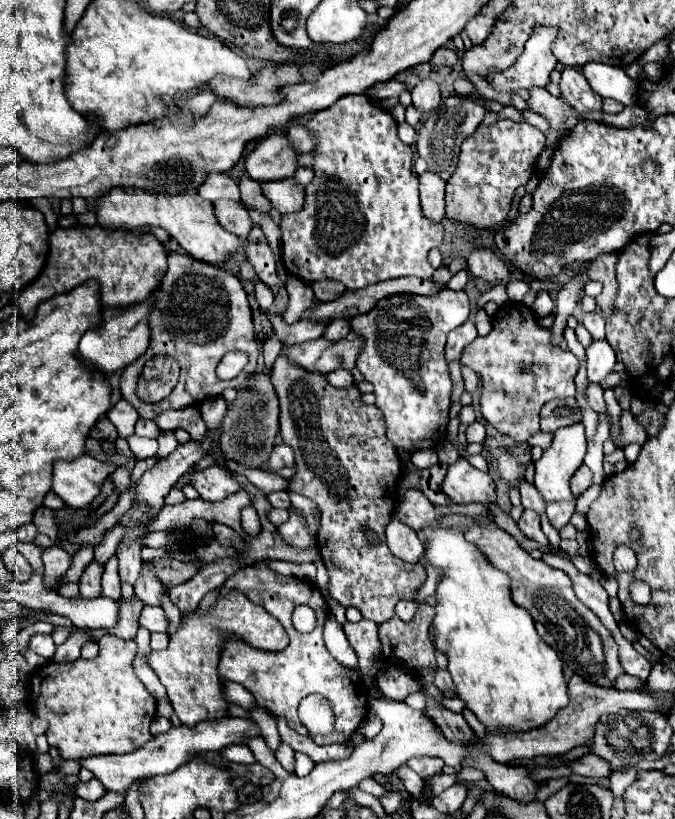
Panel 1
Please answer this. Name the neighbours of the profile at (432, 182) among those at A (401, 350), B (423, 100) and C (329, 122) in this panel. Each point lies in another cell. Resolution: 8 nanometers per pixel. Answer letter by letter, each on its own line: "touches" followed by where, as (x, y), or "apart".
A: apart
B: apart
C: touches (420, 205)

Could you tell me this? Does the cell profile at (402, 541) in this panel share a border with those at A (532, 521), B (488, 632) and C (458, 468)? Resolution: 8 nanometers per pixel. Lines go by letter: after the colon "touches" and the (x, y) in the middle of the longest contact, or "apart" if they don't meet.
A: apart
B: touches (424, 549)
C: apart

